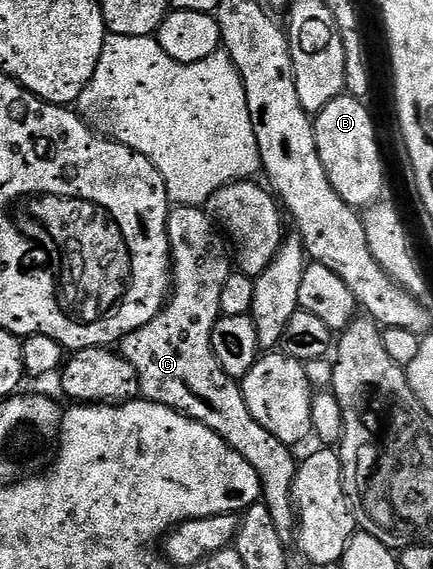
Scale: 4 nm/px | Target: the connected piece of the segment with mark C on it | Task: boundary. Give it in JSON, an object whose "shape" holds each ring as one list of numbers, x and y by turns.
{"shape":[[175,205,170,208,167,216,167,236,171,246,171,290,165,304,149,321,149,325,141,325,133,333,129,333,121,341,121,354,137,369,139,389,142,398,151,403,160,403,196,419,201,425,213,429,228,443,253,469,257,469,257,477,263,486,261,502,269,509,281,541,290,544,297,535,297,516,295,514,295,498,293,497,293,481,297,458,288,444,277,441,269,429,257,425,253,421,253,413,249,413,249,405,245,405,242,386,231,379,221,369,217,357,213,353,213,325,221,318,219,302,221,289,225,289,225,281,233,274,233,259,229,254,229,243,221,234,214,219,203,207,185,207]]}

